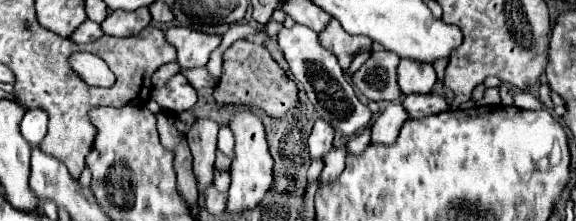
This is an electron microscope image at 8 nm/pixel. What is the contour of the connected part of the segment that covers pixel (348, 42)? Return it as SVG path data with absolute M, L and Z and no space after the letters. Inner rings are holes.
M330 18L326 30L318 32L318 40L322 42L322 46L330 52L334 52L334 56L338 58L338 64L342 66L342 70L346 70L352 62L352 58L358 52L368 52L372 42L366 36L354 36L354 34L346 34L346 30L342 30L340 22L336 18Z

